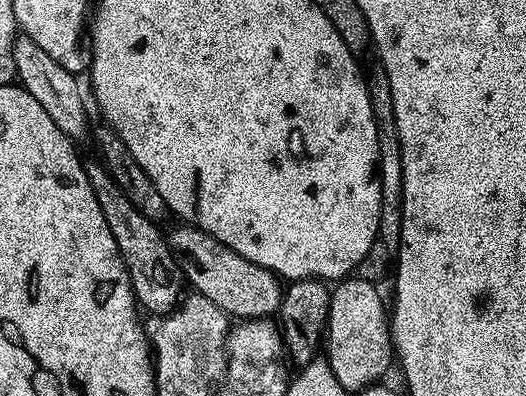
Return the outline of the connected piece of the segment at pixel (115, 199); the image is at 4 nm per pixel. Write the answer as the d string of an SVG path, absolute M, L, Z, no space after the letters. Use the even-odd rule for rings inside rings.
M88 161L84 164L84 170L92 184L94 195L106 215L110 235L114 235L114 243L118 243L118 251L130 275L130 283L136 293L137 302L152 313L171 314L181 304L180 292L186 289L186 278L184 272L180 270L179 260L172 251L169 238L165 235L163 237L159 231L161 228L131 205L130 199L123 194L103 168L98 169Z

